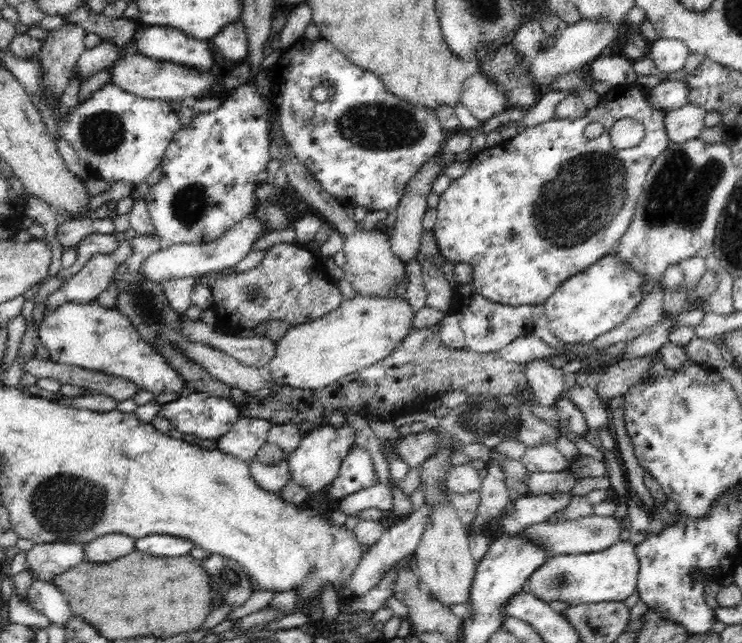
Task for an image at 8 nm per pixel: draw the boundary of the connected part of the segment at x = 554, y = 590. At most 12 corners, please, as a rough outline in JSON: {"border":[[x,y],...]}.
{"border":[[636,546],[552,555],[526,588],[560,613],[626,600]]}

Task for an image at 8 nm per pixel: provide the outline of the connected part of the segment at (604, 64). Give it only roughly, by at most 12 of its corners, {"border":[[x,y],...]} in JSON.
{"border":[[602,56],[588,64],[592,82],[634,84],[634,61]]}

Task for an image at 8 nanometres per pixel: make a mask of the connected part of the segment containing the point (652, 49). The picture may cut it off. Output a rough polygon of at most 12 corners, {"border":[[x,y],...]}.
{"border":[[660,38],[645,57],[658,70],[684,68],[690,50],[681,40]]}

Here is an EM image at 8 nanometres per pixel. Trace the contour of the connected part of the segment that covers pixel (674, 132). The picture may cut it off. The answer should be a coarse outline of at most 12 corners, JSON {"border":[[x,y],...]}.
{"border":[[694,104],[669,110],[664,118],[669,142],[700,136],[706,109]]}

